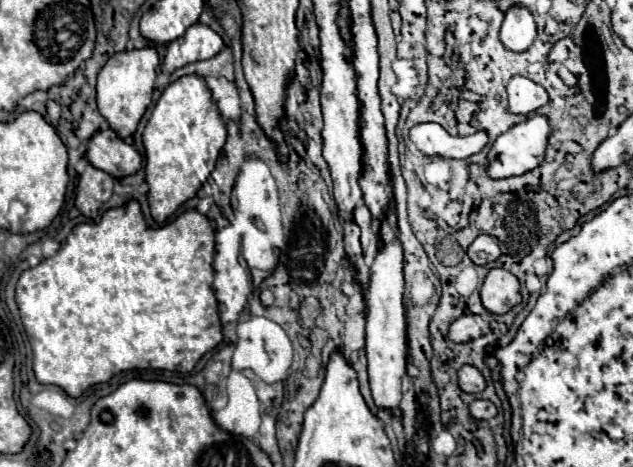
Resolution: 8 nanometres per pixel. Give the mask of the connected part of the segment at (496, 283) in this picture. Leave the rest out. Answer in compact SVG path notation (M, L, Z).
M490 269L480 289L482 305L496 315L508 313L522 301L518 279L506 269Z

